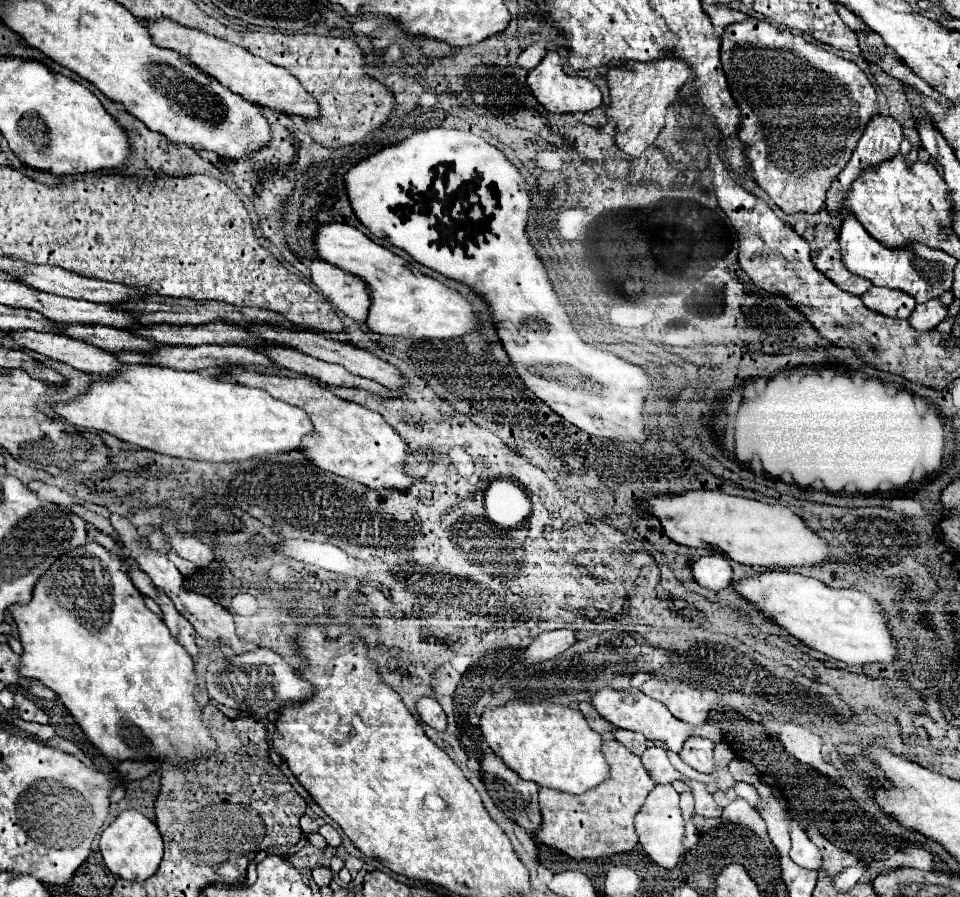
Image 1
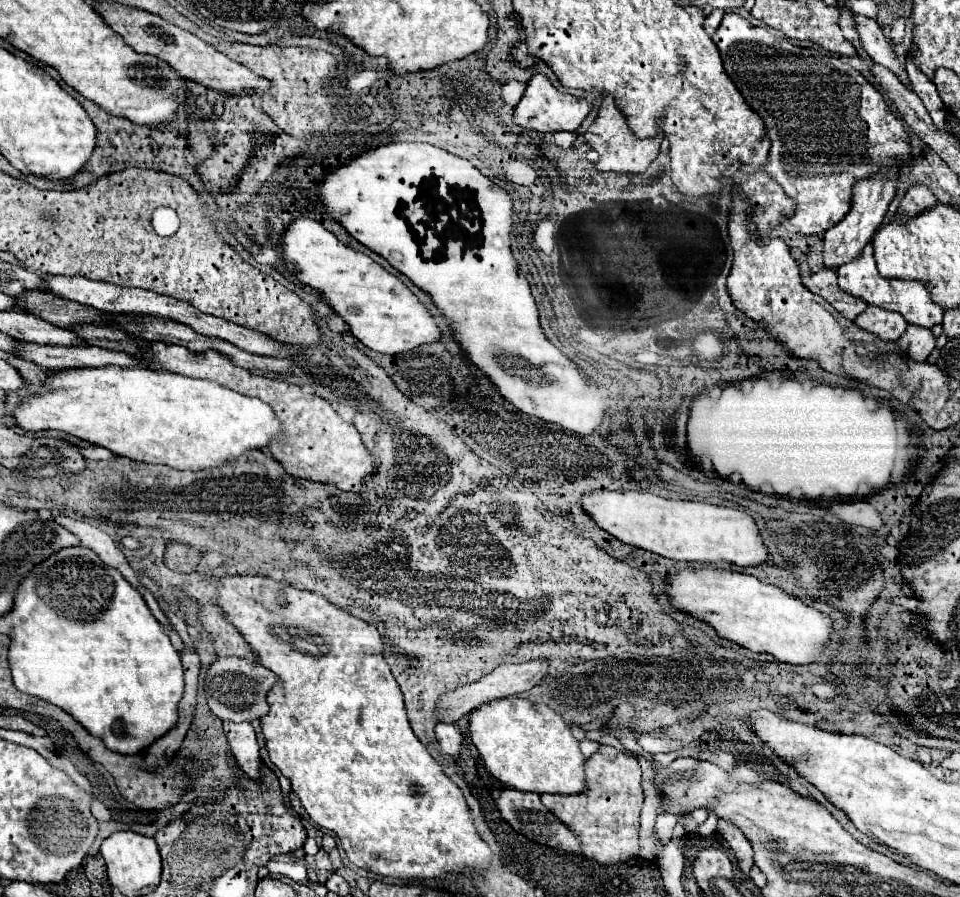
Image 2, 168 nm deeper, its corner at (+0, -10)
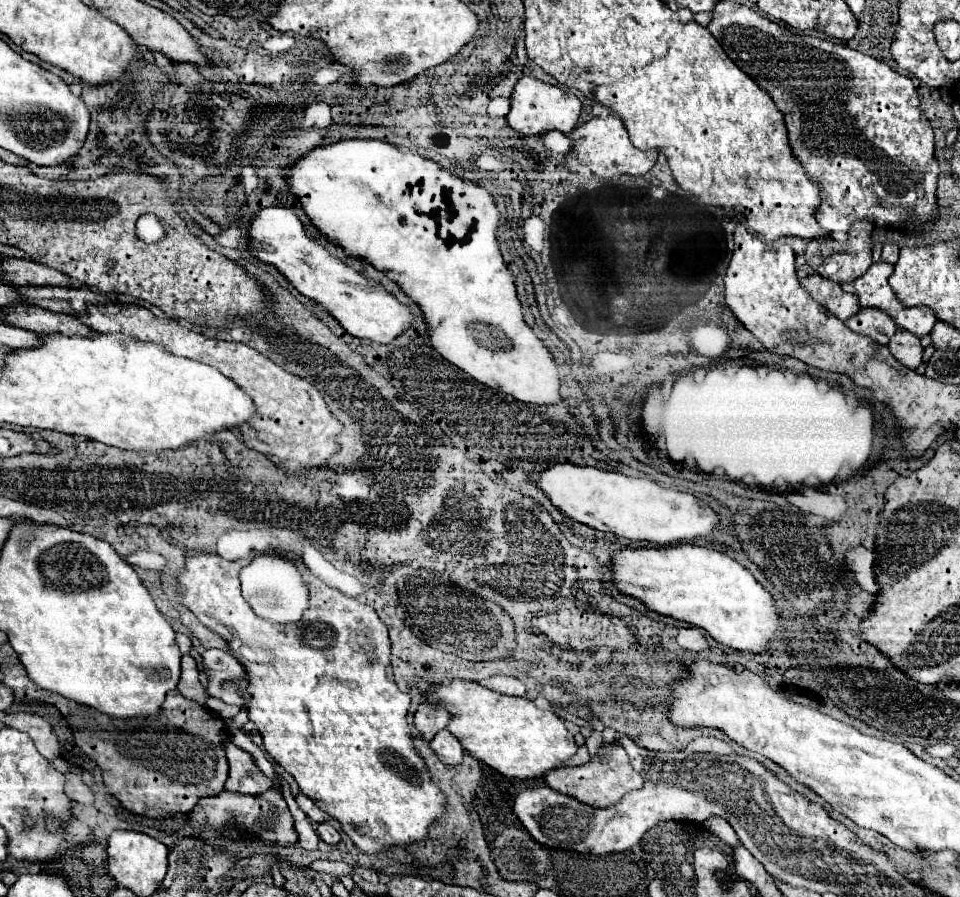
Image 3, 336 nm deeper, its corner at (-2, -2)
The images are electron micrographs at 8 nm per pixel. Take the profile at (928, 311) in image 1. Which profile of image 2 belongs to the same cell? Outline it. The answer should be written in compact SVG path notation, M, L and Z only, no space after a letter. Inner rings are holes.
M907 326L905 334L897 340L899 350L911 356L913 360L927 360L927 356L933 352L937 338L933 336L931 328L925 326Z

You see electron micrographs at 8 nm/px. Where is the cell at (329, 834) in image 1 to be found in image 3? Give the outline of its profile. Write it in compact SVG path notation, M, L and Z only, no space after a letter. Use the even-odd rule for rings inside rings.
M329 822L319 824L319 826L317 826L317 834L319 834L319 838L321 838L323 842L327 842L327 844L331 844L331 846L337 846L337 844L341 842L339 832L337 832Z

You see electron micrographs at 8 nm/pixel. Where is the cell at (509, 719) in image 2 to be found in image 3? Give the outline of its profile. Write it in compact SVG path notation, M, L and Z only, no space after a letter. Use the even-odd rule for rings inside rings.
M419 680L417 688L429 704L449 710L451 720L447 730L463 744L465 752L507 778L539 778L545 772L559 768L563 760L577 752L577 744L565 728L565 722L555 712L539 708L527 698L499 694L479 682L463 680L453 680L447 686L431 686L429 682Z

